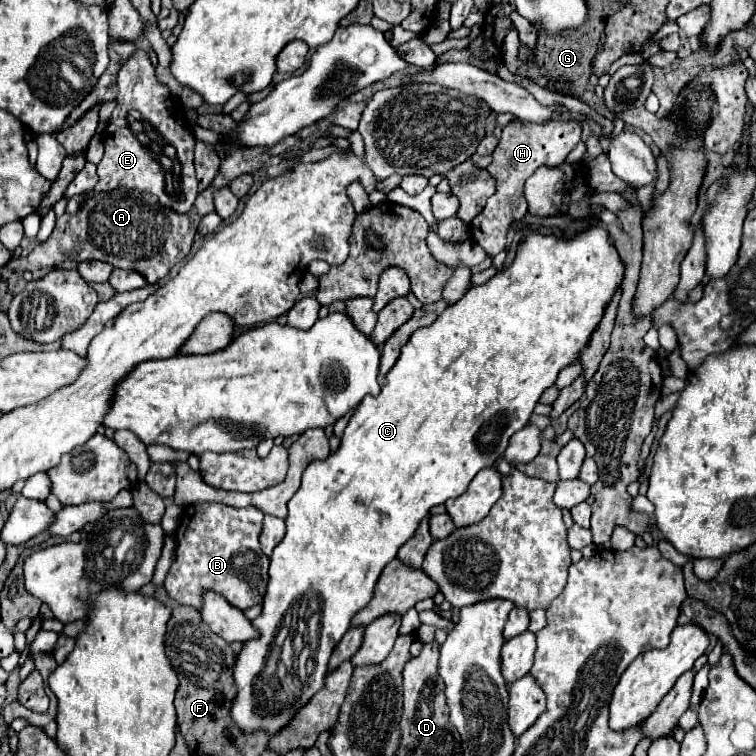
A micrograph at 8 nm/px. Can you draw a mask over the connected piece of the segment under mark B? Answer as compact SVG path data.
M199 503L185 507L175 533L175 561L165 579L169 597L197 609L201 605L201 593L215 589L237 609L259 605L269 579L269 557L261 551L259 543L263 517L263 511L253 505L229 507L221 503Z

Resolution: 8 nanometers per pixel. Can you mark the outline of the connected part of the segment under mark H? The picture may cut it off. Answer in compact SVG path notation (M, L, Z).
M557 113L545 123L531 123L523 119L509 121L503 131L497 149L493 151L493 161L487 171L497 181L497 191L487 199L485 209L471 221L471 237L487 251L487 255L495 257L505 249L509 229L527 215L527 201L523 197L523 183L531 177L541 165L557 167L565 161L565 157L575 149L581 141L581 123L577 119L563 119Z

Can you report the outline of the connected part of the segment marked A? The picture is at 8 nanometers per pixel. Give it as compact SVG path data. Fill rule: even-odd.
M245 149L239 153L231 153L231 157L223 159L223 165L219 169L219 177L207 187L203 193L199 193L195 201L195 209L191 213L179 215L173 209L161 207L157 197L151 197L147 193L127 193L127 189L115 189L111 193L99 193L99 197L93 197L87 201L87 205L81 209L79 215L57 219L57 225L51 233L51 237L41 245L37 245L27 257L13 257L5 267L13 271L39 271L39 269L53 269L55 265L73 259L73 261L109 261L113 267L121 269L135 269L139 271L149 285L155 285L161 281L175 263L183 261L189 255L189 249L193 245L193 237L197 233L199 221L215 211L213 195L221 187L227 187L233 179L245 173L255 173L263 167L263 163L271 155L267 149Z

